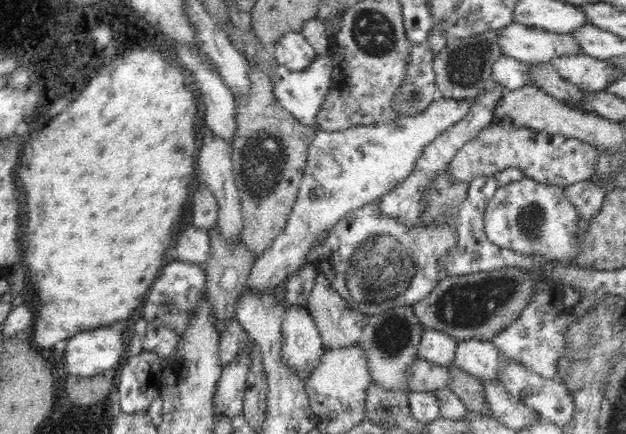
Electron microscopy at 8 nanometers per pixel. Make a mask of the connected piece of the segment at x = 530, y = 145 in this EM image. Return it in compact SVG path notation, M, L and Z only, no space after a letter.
M491 123L475 139L471 139L471 142L459 149L447 170L451 173L450 177L454 179L454 183L469 183L473 179L477 179L477 176L494 175L495 172L514 167L520 169L524 173L525 178L534 179L539 183L555 184L564 188L583 180L589 180L589 177L595 171L595 163L599 163L599 155L601 154L602 151L596 146L591 146L579 139L567 138L560 134L553 135L547 131L535 131L526 128L503 128L501 125Z

